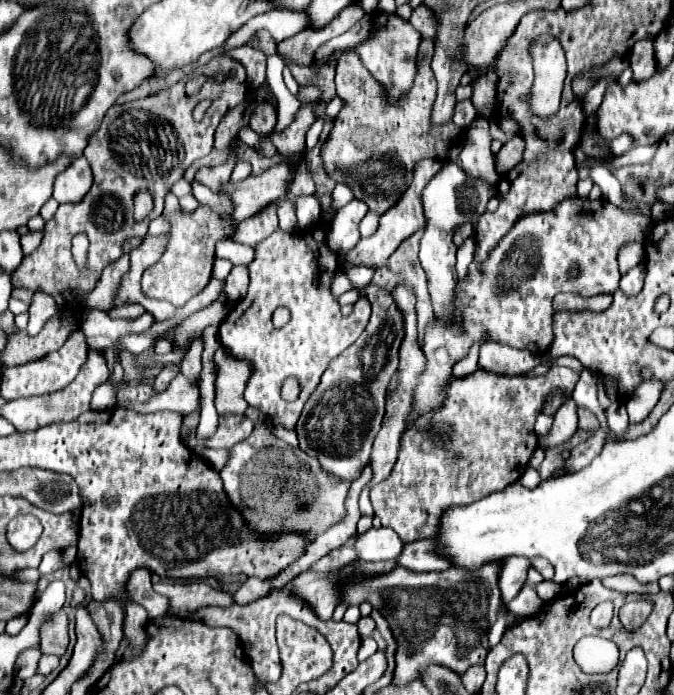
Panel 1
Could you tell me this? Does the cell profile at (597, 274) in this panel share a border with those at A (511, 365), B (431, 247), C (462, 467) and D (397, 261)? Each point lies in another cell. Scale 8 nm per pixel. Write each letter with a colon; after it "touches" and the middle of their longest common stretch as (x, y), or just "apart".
A: touches (512, 346)
B: touches (453, 292)
C: touches (435, 410)
D: touches (425, 326)

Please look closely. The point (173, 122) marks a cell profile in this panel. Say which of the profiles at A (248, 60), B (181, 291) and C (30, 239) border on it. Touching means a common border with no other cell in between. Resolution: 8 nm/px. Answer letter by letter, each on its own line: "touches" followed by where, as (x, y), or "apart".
A: touches (245, 77)
B: touches (163, 201)
C: touches (38, 246)

